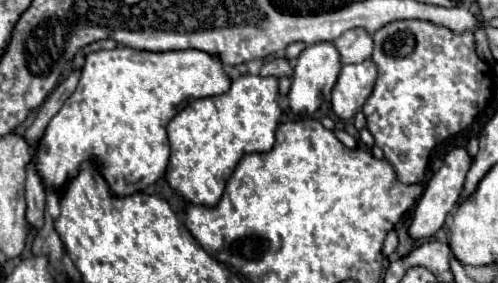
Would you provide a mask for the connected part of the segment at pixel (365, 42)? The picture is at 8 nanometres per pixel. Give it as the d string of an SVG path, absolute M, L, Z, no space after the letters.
M360 28L344 32L340 38L334 40L334 44L336 44L344 64L364 62L366 58L372 56L372 48L374 48L372 34L368 34L366 30L360 30Z

